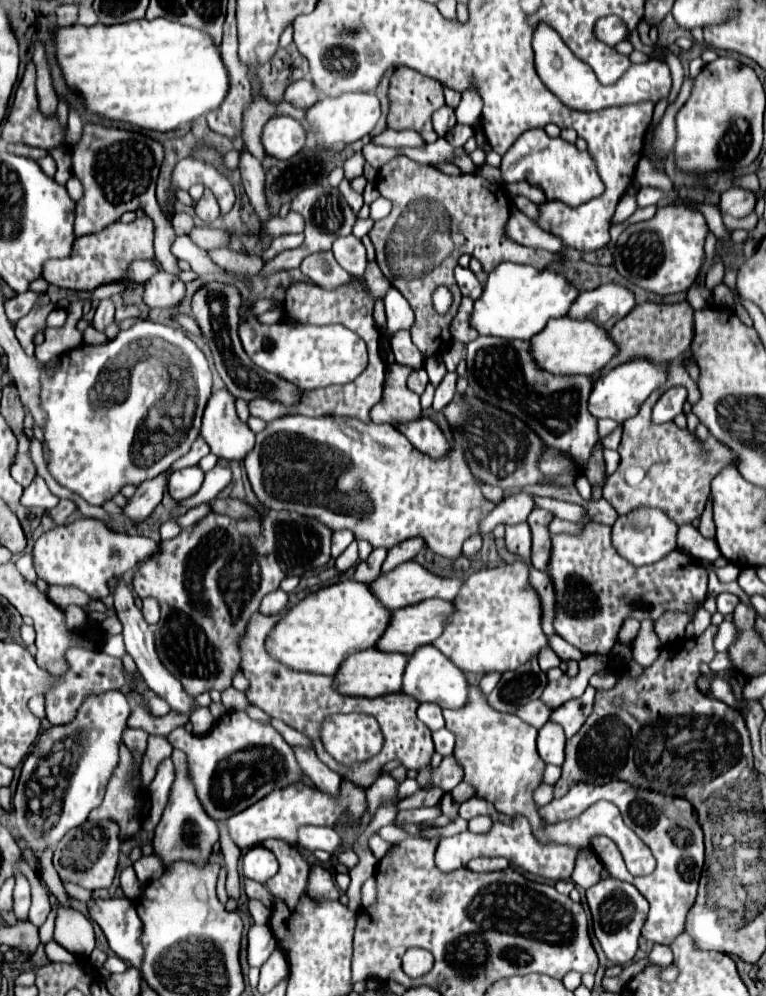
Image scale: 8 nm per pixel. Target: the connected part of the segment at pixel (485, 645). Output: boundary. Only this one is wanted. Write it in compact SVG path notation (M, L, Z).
M524 561L504 563L494 569L482 569L466 577L460 593L454 597L454 613L444 625L442 635L434 641L450 661L464 671L514 671L540 649L548 647L542 633L542 605L528 581L530 565Z

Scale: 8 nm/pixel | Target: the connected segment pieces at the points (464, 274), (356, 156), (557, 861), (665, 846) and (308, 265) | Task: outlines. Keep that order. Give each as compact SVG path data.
M456 267L454 269L454 277L456 277L456 283L462 291L462 295L470 297L470 299L478 299L480 293L482 293L482 283L476 279L476 275L470 271L470 269L464 269L464 267Z
M361 151L352 153L346 161L344 161L344 171L346 171L346 179L354 179L363 175L365 159Z
M514 817L512 825L494 823L492 831L484 833L484 835L474 835L474 833L466 831L466 833L448 837L448 839L440 839L440 843L436 847L436 863L444 873L454 871L458 867L466 867L472 857L504 857L512 865L516 865L528 873L560 881L560 879L570 879L572 869L574 869L576 849L562 847L562 845L540 845L534 839L530 825L526 823L524 817Z
M614 781L608 785L578 783L564 797L552 799L548 805L540 807L540 815L546 823L558 823L562 819L580 815L598 799L606 799L620 809L624 823L652 849L652 855L656 859L656 869L650 875L632 877L624 865L618 845L614 845L614 841L606 837L596 837L592 841L592 851L600 857L600 861L604 863L604 867L610 871L612 877L632 883L650 903L650 911L642 927L642 935L654 943L670 945L686 927L686 915L696 901L698 879L704 863L704 837L696 821L694 809L686 799L668 797L656 791L646 791L646 789L630 787L628 783L622 781Z
M332 251L312 253L300 265L302 273L322 287L338 287L350 279L350 275L336 263Z

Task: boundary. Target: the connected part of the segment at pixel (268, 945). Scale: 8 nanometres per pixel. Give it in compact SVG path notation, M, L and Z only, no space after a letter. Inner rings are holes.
M252 925L248 931L248 963L260 967L276 947L276 939L266 925Z

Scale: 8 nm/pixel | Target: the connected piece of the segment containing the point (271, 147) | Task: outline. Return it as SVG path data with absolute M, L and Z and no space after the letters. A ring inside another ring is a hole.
M280 115L264 125L262 147L268 157L290 159L304 147L304 143L306 143L306 131L292 117Z

